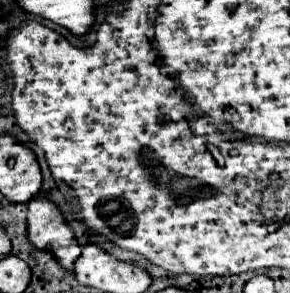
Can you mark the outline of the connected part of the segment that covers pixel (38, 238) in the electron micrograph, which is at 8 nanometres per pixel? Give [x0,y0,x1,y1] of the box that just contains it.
[27,198,81,270]

